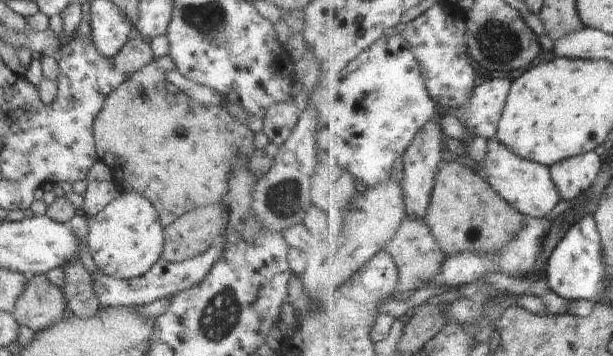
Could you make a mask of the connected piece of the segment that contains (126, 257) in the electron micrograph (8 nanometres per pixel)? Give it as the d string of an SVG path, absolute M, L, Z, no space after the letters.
M119 189L121 194L103 207L94 217L87 217L87 246L99 272L119 280L131 280L143 276L162 258L164 251L164 227L158 212L145 197L133 191Z

